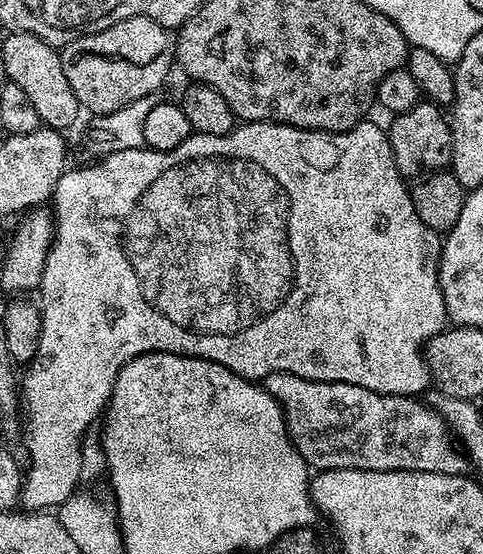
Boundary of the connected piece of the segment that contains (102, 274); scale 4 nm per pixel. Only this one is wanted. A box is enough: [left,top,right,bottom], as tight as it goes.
[21,120,449,512]

